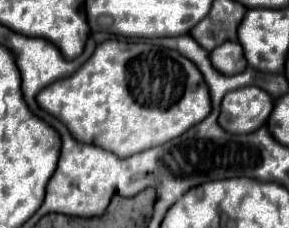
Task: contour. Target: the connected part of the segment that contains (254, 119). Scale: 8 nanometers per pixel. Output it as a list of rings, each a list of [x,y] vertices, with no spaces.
[[[257,86],[233,90],[221,102],[219,124],[233,134],[249,134],[267,124],[273,104],[271,94]]]

